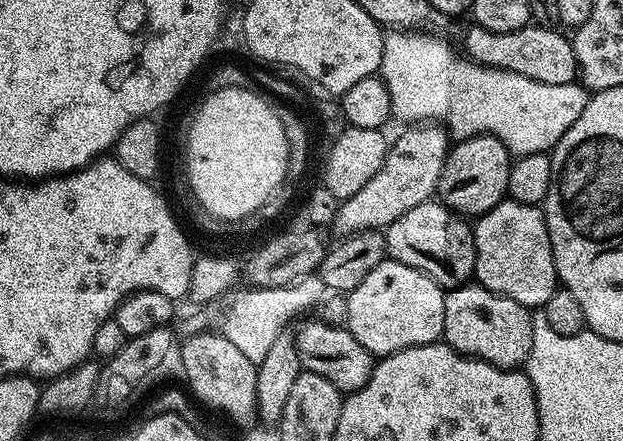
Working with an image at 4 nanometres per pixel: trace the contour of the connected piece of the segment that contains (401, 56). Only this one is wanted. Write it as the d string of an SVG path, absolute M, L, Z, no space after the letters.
M390 31L384 36L380 76L390 96L391 114L393 114L395 118L399 117L402 123L430 123L435 121L441 123L447 134L454 139L479 137L487 133L496 139L500 139L500 143L504 143L504 147L508 152L515 158L520 158L524 155L532 155L533 153L550 153L556 142L564 135L564 131L568 131L568 127L572 127L572 123L576 123L576 119L580 119L584 107L590 102L591 94L587 92L581 84L553 85L552 83L536 83L536 79L528 79L524 75L516 75L512 71L493 69L487 65L481 65L480 63L470 60L469 57L459 52L457 48L454 50L444 38L433 37L432 34L433 32L430 31Z

